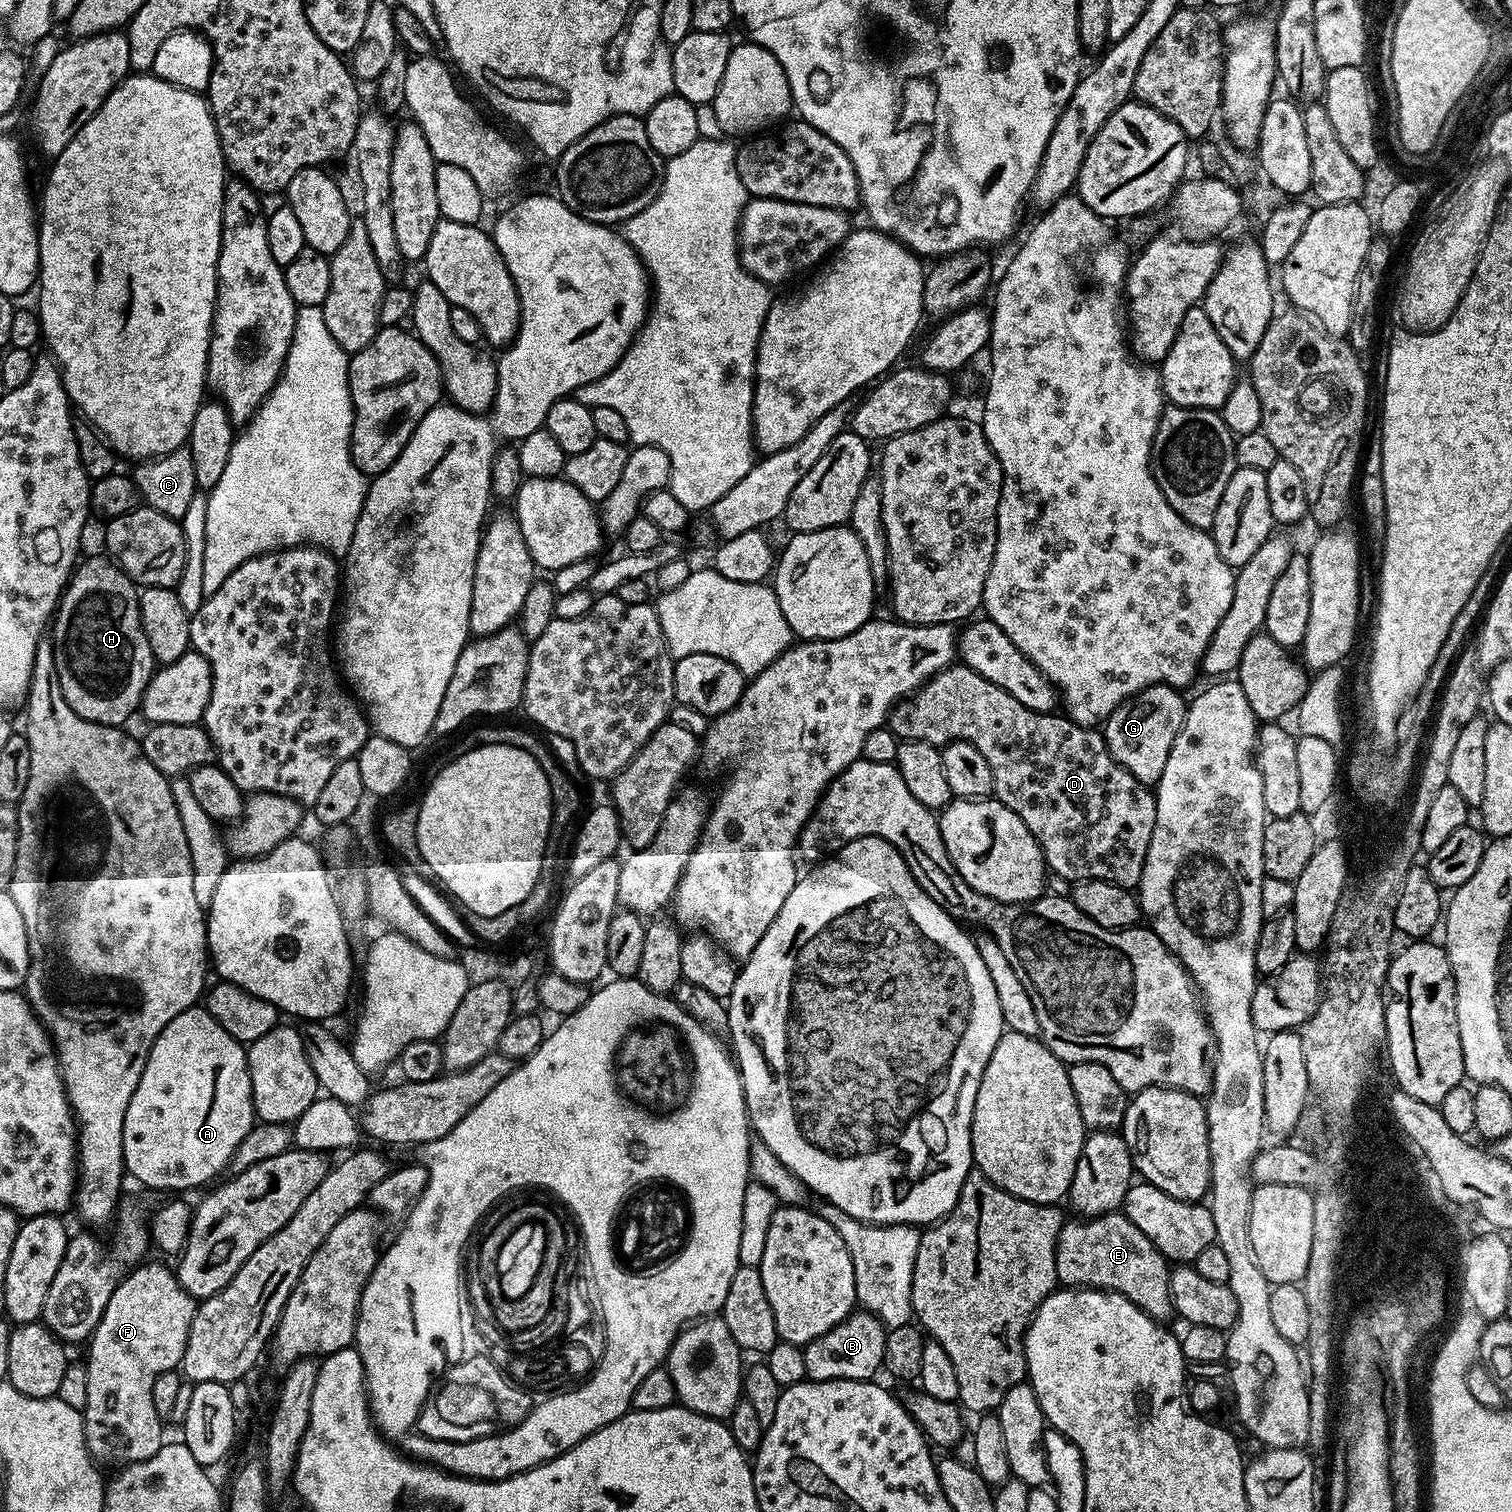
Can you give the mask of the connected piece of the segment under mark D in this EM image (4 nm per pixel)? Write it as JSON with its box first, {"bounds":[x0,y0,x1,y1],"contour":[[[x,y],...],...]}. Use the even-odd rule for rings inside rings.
{"bounds":[886,662,1156,890],"contour":[[[956,662],[951,666],[942,669],[936,676],[931,676],[924,683],[924,687],[918,692],[913,692],[910,696],[905,696],[903,700],[897,700],[896,705],[892,707],[892,711],[888,714],[886,726],[896,735],[897,741],[902,740],[921,740],[922,742],[930,742],[937,746],[945,744],[953,744],[956,740],[965,740],[974,746],[978,746],[982,758],[986,758],[987,764],[990,766],[990,774],[994,774],[994,796],[995,799],[1003,802],[1007,808],[1014,810],[1022,818],[1022,822],[1030,830],[1030,834],[1034,834],[1034,838],[1040,843],[1040,849],[1044,855],[1044,863],[1049,869],[1052,868],[1067,882],[1079,882],[1081,880],[1101,880],[1102,882],[1110,882],[1117,884],[1129,890],[1135,889],[1140,882],[1140,875],[1144,869],[1146,862],[1146,850],[1150,846],[1150,838],[1154,834],[1154,822],[1156,821],[1156,797],[1145,785],[1138,782],[1138,778],[1134,778],[1134,774],[1130,774],[1130,770],[1126,770],[1116,759],[1110,754],[1110,750],[1106,746],[1103,735],[1095,727],[1075,724],[1074,721],[1068,719],[1067,715],[1060,714],[1056,716],[1052,712],[1035,712],[1026,706],[1022,706],[1022,702],[1018,702],[1018,698],[1014,698],[1010,694],[1006,694],[1006,690],[1002,690],[998,686],[994,686],[994,682],[986,682],[986,678],[982,678],[974,670],[965,668],[963,663]],[[1020,752],[1040,752],[1040,757],[1033,762],[1032,768],[1028,768],[1024,772],[1024,785],[1020,788]]]}

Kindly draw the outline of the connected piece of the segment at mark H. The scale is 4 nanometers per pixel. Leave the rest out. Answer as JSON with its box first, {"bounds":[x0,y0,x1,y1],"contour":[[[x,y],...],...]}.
{"bounds":[50,554,154,726],"contour":[[[101,554],[83,560],[75,565],[50,624],[58,682],[62,686],[66,702],[70,702],[70,706],[82,718],[99,724],[124,726],[131,718],[132,711],[135,713],[139,709],[140,699],[144,697],[148,680],[154,671],[150,642],[146,642],[146,634],[140,621],[138,588],[116,565],[116,561],[107,555]]]}

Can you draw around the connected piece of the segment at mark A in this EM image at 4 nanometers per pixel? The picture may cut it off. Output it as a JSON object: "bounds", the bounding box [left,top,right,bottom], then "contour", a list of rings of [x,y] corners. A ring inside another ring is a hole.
{"bounds":[124,1007,254,1194],"contour":[[[203,1007],[188,1008],[174,1022],[158,1034],[154,1046],[148,1055],[146,1066],[142,1070],[142,1078],[138,1078],[138,1090],[134,1090],[134,1098],[130,1098],[130,1106],[126,1106],[126,1122],[124,1123],[124,1166],[129,1177],[132,1176],[140,1184],[148,1188],[169,1188],[169,1193],[180,1194],[183,1188],[200,1188],[203,1184],[211,1185],[217,1179],[223,1168],[227,1169],[232,1162],[232,1156],[238,1150],[242,1138],[254,1127],[254,1113],[252,1110],[252,1083],[248,1073],[248,1054],[245,1045],[235,1040]]]}

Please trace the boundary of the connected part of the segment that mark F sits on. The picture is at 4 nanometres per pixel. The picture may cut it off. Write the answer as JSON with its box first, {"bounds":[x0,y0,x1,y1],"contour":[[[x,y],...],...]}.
{"bounds":[84,1263,198,1465],"contour":[[[141,1263],[133,1267],[117,1284],[110,1302],[100,1319],[100,1325],[92,1331],[87,1341],[88,1381],[86,1382],[86,1406],[84,1413],[84,1437],[88,1453],[93,1460],[117,1460],[117,1465],[133,1464],[154,1458],[166,1443],[162,1418],[154,1410],[154,1378],[179,1369],[182,1354],[186,1350],[186,1338],[190,1334],[190,1322],[198,1307],[196,1297],[180,1285],[175,1271],[164,1264]]]}

